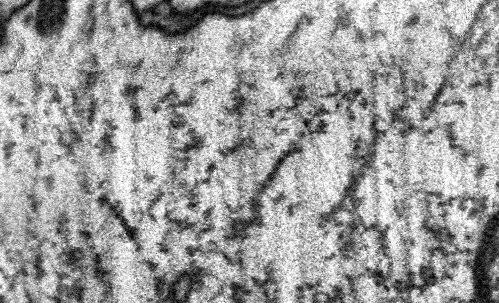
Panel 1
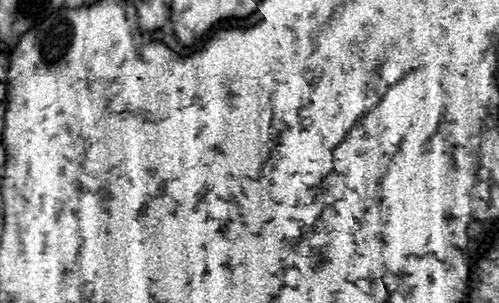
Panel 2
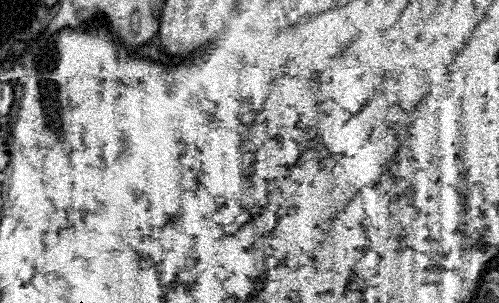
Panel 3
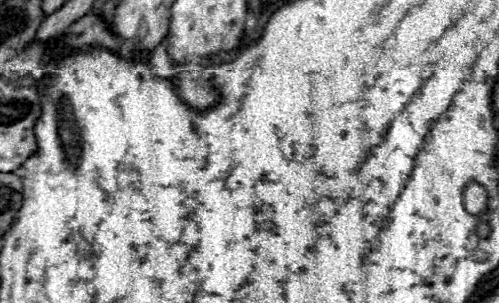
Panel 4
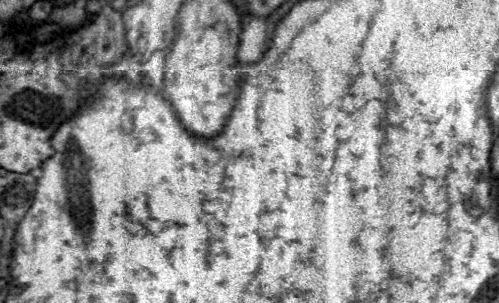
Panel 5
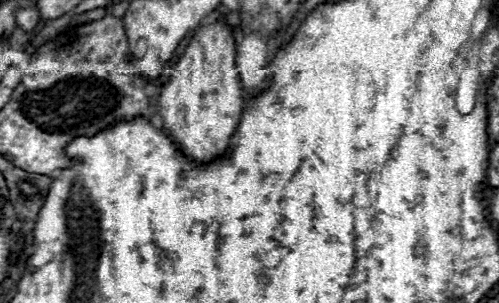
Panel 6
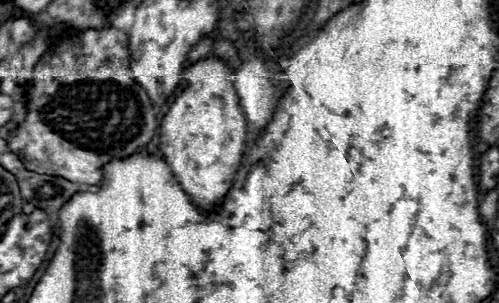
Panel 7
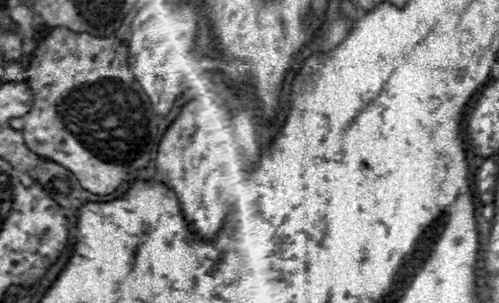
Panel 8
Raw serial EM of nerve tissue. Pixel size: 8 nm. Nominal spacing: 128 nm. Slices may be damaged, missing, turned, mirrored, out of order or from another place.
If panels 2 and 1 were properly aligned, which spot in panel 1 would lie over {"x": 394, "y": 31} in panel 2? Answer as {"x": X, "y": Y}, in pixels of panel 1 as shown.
{"x": 398, "y": 38}

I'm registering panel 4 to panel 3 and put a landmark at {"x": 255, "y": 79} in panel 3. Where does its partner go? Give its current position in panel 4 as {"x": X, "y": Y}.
{"x": 258, "y": 80}

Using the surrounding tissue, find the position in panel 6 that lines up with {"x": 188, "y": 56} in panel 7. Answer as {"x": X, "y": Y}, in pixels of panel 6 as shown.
{"x": 184, "y": 50}

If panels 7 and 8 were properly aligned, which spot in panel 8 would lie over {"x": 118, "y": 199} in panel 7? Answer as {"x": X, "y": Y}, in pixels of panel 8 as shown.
{"x": 116, "y": 197}

